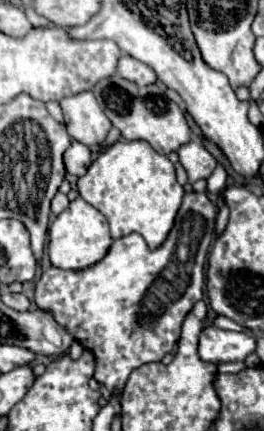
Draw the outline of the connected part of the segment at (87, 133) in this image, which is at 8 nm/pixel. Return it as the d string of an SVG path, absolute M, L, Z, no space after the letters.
M80 92L74 96L62 98L60 106L64 112L64 124L68 128L68 134L74 140L86 146L104 142L112 124L106 118L104 110L100 108L92 92Z

